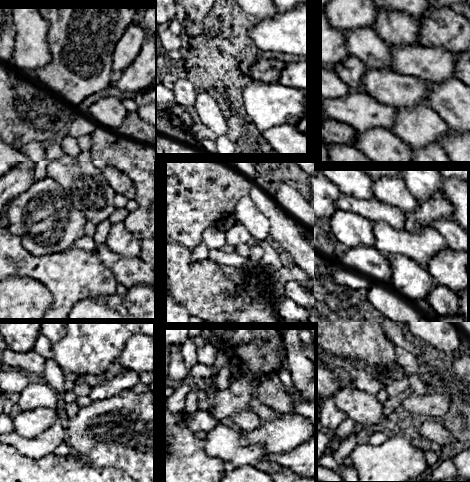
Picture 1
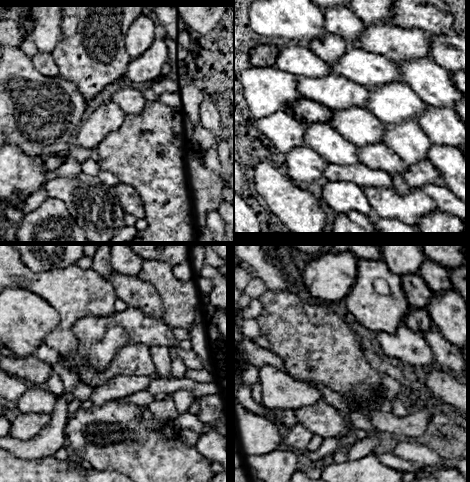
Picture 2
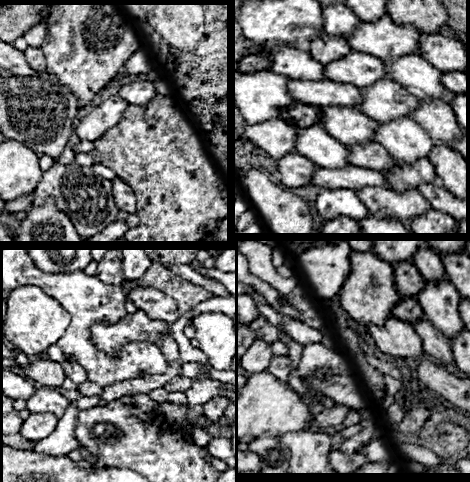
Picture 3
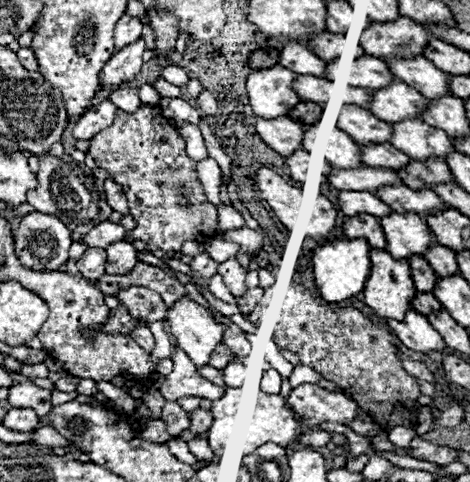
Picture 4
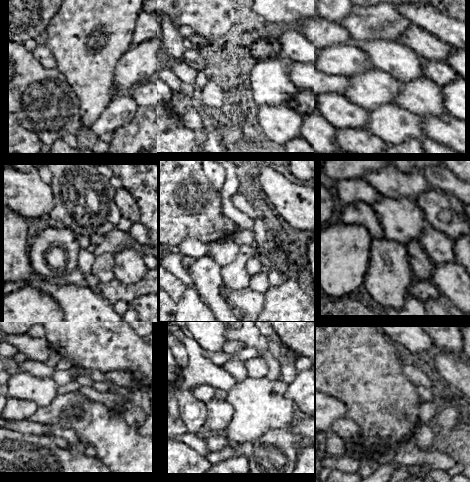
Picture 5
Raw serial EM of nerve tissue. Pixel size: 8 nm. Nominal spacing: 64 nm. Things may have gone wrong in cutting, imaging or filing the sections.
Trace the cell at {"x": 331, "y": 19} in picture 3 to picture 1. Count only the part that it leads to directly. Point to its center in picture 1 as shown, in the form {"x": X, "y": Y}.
{"x": 362, "y": 44}

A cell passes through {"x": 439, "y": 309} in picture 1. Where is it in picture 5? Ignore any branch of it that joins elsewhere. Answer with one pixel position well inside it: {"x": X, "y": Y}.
{"x": 440, "y": 249}

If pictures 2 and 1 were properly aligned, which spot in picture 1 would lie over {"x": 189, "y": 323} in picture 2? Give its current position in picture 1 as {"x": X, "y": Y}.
{"x": 202, "y": 310}

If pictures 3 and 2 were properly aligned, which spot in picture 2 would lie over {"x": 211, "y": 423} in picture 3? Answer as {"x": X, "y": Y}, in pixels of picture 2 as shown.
{"x": 200, "y": 425}

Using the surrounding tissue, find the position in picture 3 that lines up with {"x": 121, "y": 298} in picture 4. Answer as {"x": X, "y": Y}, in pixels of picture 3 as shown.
{"x": 138, "y": 303}

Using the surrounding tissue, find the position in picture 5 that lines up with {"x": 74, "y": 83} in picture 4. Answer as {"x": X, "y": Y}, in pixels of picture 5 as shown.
{"x": 91, "y": 77}

